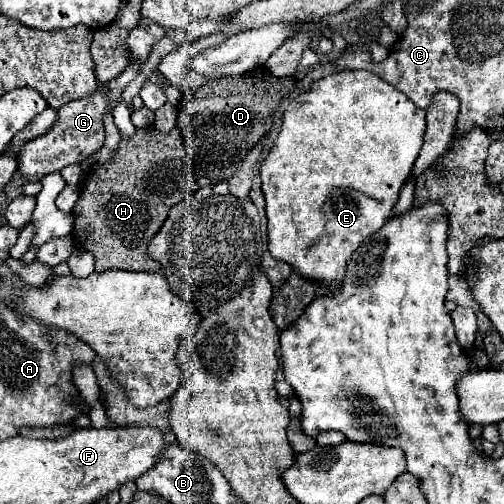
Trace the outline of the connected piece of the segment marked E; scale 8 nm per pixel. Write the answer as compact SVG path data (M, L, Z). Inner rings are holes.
M340 71L340 73L328 75L320 81L314 81L310 85L310 89L306 89L302 95L298 95L292 103L286 105L286 109L282 113L280 133L278 133L268 157L262 161L262 167L260 167L262 193L266 199L268 251L270 251L270 255L274 259L290 263L292 269L304 277L324 281L328 285L328 289L332 291L342 281L344 271L346 271L346 261L350 259L354 249L358 249L366 237L376 233L390 219L392 207L398 201L398 193L400 193L402 185L406 183L406 179L410 177L412 165L414 165L414 161L420 153L420 147L424 143L424 131L426 131L426 111L416 107L402 91L398 91L396 87L390 87L386 81L382 81L378 75L374 75L370 71Z

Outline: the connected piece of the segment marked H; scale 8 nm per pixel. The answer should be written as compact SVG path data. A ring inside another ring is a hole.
M174 127L170 133L160 133L158 129L148 133L146 129L136 129L132 139L122 139L116 157L90 173L86 189L80 191L80 199L72 211L74 231L72 239L80 251L90 251L96 257L96 271L124 269L124 271L158 271L160 265L148 255L150 239L160 231L168 217L168 209L178 205L184 197L198 189L186 145L182 141L182 131Z

